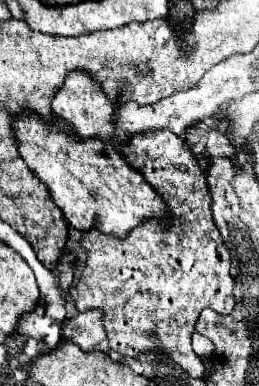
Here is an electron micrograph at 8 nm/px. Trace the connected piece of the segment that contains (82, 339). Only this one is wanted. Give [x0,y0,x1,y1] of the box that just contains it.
[62,309,106,351]

